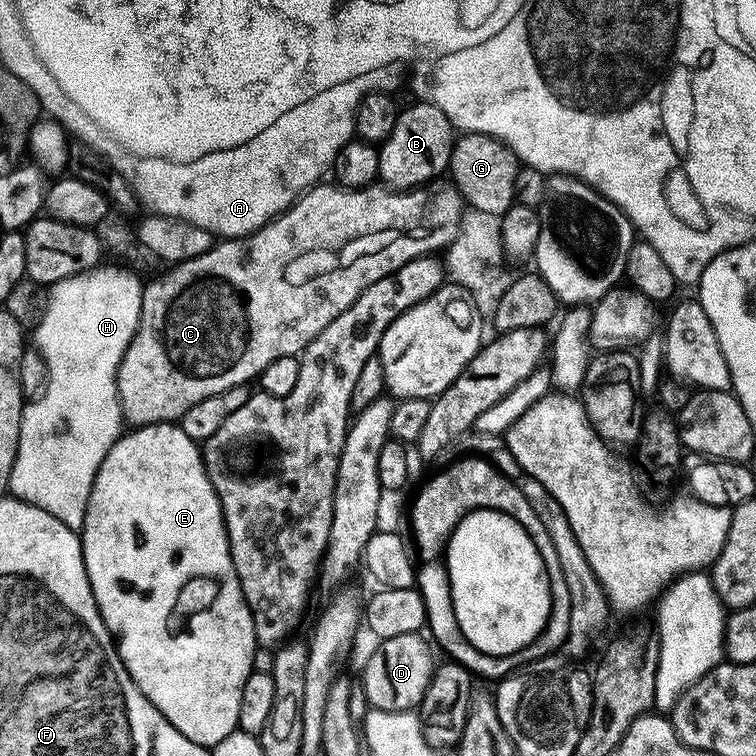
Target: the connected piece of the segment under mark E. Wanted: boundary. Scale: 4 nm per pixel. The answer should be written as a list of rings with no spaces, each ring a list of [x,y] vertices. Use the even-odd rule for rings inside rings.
[[[172,422],[133,427],[128,431],[120,436],[106,454],[104,461],[100,463],[100,469],[94,478],[94,486],[90,490],[82,529],[86,574],[104,625],[118,641],[120,660],[126,666],[138,690],[142,690],[144,697],[165,716],[170,726],[174,726],[174,730],[190,738],[190,742],[211,750],[218,742],[222,742],[222,738],[226,738],[226,734],[237,731],[242,686],[246,686],[246,678],[254,671],[255,664],[252,663],[255,662],[258,651],[254,622],[248,604],[244,601],[242,586],[232,565],[232,556],[228,553],[228,531],[224,528],[220,500],[216,497],[216,491],[212,489],[206,460],[200,457],[200,452],[196,449],[199,448],[197,441],[188,437],[180,426]]]

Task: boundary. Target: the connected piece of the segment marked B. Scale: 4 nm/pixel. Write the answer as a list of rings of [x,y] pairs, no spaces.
[[[415,102],[401,111],[394,130],[379,145],[379,179],[393,190],[419,188],[443,177],[452,163],[454,125],[430,102]]]

